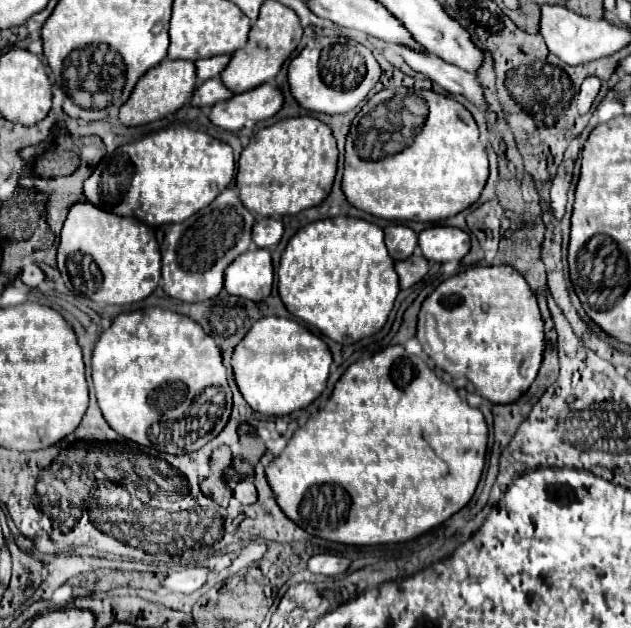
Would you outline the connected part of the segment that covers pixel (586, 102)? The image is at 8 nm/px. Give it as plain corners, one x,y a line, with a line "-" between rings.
585,77
583,85
581,85
581,91
579,91
579,95
577,95
579,115
585,115
585,113
591,109
593,101
595,101
595,97
597,97
597,93
599,93
599,87
601,87
601,81
599,81
597,77

